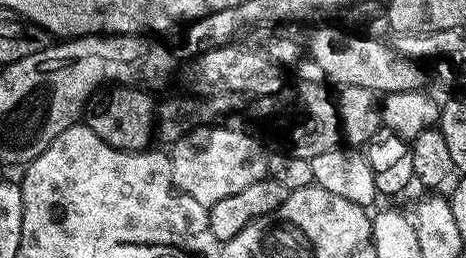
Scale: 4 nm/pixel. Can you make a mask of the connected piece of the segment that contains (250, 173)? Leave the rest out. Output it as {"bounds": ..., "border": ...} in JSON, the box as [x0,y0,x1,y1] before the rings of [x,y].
{"bounds":[171,126,268,205],"border":[[[197,126],[185,132],[171,145],[172,185],[178,192],[185,192],[194,202],[202,205],[213,204],[230,194],[238,194],[252,183],[268,175],[268,152],[255,136],[233,126]]]}

